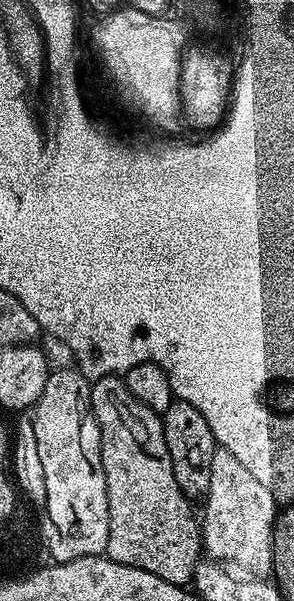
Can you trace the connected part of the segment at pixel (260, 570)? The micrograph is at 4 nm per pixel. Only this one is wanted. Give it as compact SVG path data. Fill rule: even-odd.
M217 447L210 461L210 489L203 500L204 519L200 523L203 550L209 560L229 568L241 567L252 577L264 577L272 571L272 538L278 504L253 475L244 468L234 453Z

